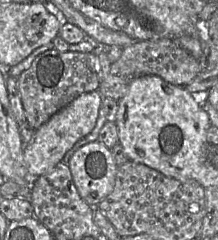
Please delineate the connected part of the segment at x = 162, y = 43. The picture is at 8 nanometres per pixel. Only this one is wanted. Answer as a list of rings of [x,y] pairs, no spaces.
[[[173,39],[135,40],[133,44],[122,48],[120,58],[111,64],[109,75],[100,83],[99,92],[103,98],[112,98],[118,102],[125,95],[130,83],[138,77],[155,75],[166,82],[185,87],[200,72],[199,61],[177,45]]]

